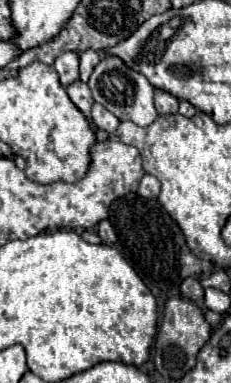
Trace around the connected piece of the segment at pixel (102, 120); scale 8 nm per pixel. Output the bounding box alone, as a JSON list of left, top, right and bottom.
[92,103,120,135]

